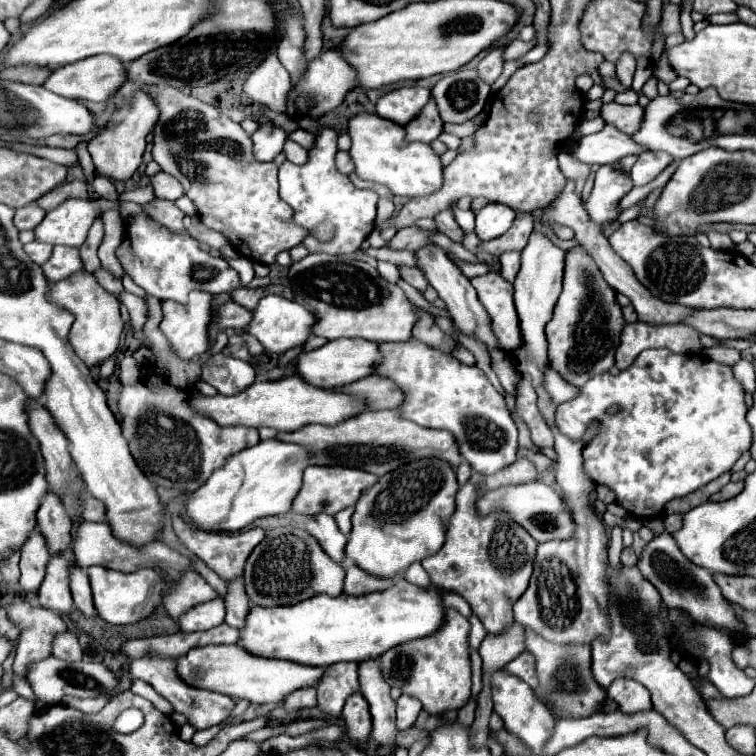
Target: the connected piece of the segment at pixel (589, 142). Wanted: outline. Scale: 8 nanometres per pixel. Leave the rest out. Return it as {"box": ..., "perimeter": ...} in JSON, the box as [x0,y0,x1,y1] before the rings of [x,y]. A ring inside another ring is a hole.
{"box":[572,124,648,164],"perimeter":[[[606,124],[600,132],[580,138],[572,152],[574,156],[584,164],[614,164],[622,160],[624,156],[640,156],[648,148],[642,148],[642,144],[634,142],[632,136],[626,136],[624,132],[618,132],[618,128]]]}

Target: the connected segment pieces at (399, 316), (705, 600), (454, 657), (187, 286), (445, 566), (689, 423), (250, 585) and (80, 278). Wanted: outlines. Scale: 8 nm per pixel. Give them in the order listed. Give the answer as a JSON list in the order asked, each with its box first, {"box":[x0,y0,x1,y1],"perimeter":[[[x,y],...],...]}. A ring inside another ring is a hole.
[{"box":[288,254,416,342],"perimeter":[[[308,254],[304,260],[290,266],[288,280],[292,282],[294,292],[302,296],[316,316],[312,328],[314,336],[322,336],[326,340],[364,338],[370,342],[404,342],[412,338],[416,314],[402,288],[382,280],[374,266],[356,256]]]},{"box":[638,532,746,644],"perimeter":[[[662,532],[652,542],[646,544],[646,548],[640,554],[638,568],[644,574],[644,578],[654,584],[654,588],[660,592],[660,596],[668,608],[678,608],[678,610],[686,612],[698,624],[730,630],[738,644],[746,640],[746,626],[736,618],[734,608],[730,606],[730,602],[726,602],[718,584],[714,586],[712,572],[686,560],[686,556],[680,552],[680,548],[676,546],[674,538],[668,532]]]},{"box":[380,608,470,714],"perimeter":[[[444,608],[444,624],[438,632],[398,644],[380,656],[384,680],[390,686],[402,690],[402,694],[414,696],[422,702],[430,714],[442,714],[446,710],[460,710],[470,698],[470,656],[468,656],[468,630],[470,624],[454,608]]]},{"box":[116,216,240,304],"perimeter":[[[144,216],[134,218],[126,226],[126,238],[116,252],[122,268],[132,280],[146,290],[146,294],[158,300],[174,300],[184,304],[192,290],[204,290],[210,294],[232,292],[240,286],[238,272],[226,262],[200,248],[200,242],[190,234],[168,232],[158,222],[150,222]]]},{"box":[422,458,538,634],"perimeter":[[[518,458],[510,464],[510,468],[502,468],[502,472],[496,472],[494,476],[474,472],[456,494],[456,512],[450,520],[444,546],[434,556],[422,560],[422,568],[430,574],[432,584],[460,594],[470,604],[472,614],[476,614],[484,628],[492,634],[502,632],[508,624],[512,624],[512,604],[528,588],[538,542],[504,512],[478,516],[474,504],[482,492],[510,484],[528,484],[530,480],[538,480],[538,470],[528,458]]]},{"box":[556,350,752,518],"perimeter":[[[646,350],[630,368],[618,376],[600,374],[582,386],[582,394],[568,400],[556,410],[556,428],[578,442],[588,422],[600,420],[600,434],[584,444],[584,472],[592,482],[608,486],[616,494],[616,502],[636,518],[656,518],[664,504],[672,498],[686,496],[720,474],[728,472],[734,462],[750,450],[752,428],[746,422],[744,388],[736,382],[732,368],[712,362],[702,354],[674,354],[670,350]],[[610,406],[618,406],[616,414],[608,414]]]},{"box":[244,526,344,606],"perimeter":[[[278,526],[266,532],[264,540],[252,550],[244,566],[246,594],[250,604],[288,606],[316,594],[338,596],[344,584],[344,568],[322,552],[320,544],[298,526]]]},{"box":[50,272,124,368],"perimeter":[[[76,272],[74,276],[62,280],[62,282],[54,282],[52,288],[50,288],[50,298],[70,310],[76,320],[72,324],[72,330],[70,330],[70,344],[74,348],[74,352],[80,356],[80,360],[92,368],[94,364],[110,358],[118,344],[120,344],[120,336],[122,336],[122,330],[124,330],[124,320],[120,316],[120,306],[118,306],[118,300],[108,294],[98,282],[96,278],[90,274],[90,272]]]}]

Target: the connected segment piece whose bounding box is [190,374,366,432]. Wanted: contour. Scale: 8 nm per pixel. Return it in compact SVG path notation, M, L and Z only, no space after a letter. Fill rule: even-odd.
M298 374L276 380L276 382L254 382L250 388L236 396L202 396L194 394L190 406L196 412L202 412L206 418L214 420L218 426L248 426L260 428L270 426L278 432L294 432L304 424L338 424L338 420L346 420L364 412L366 408L354 400L352 396L344 396L338 392L330 392L324 388L316 388L306 384Z

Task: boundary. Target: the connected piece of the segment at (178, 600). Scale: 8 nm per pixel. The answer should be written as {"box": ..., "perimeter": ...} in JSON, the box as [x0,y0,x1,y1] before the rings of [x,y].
{"box":[162,574,220,622],"perimeter":[[[184,574],[178,582],[178,588],[174,588],[174,592],[170,592],[170,596],[162,600],[162,604],[168,614],[178,622],[178,616],[184,614],[188,608],[214,598],[220,598],[220,594],[210,584],[206,584],[200,574]]]}

